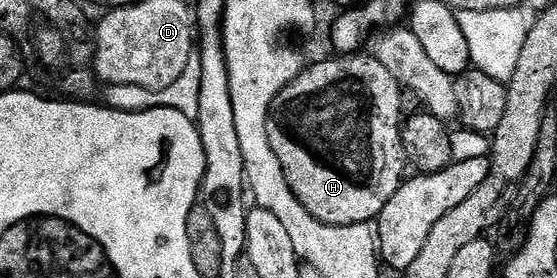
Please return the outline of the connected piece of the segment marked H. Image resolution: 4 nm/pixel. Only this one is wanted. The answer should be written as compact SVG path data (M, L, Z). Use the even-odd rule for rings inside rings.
M337 54L334 60L321 60L318 64L302 67L301 73L288 84L284 90L277 95L275 102L269 111L267 118L267 138L271 142L271 150L275 150L275 158L279 158L279 166L283 166L283 174L295 194L299 198L301 205L311 214L311 218L319 218L319 222L330 224L331 226L351 226L352 224L369 224L376 221L381 215L383 206L395 198L395 194L401 189L403 181L406 179L407 161L403 142L401 141L401 126L403 115L401 116L401 96L403 89L395 78L372 54Z

